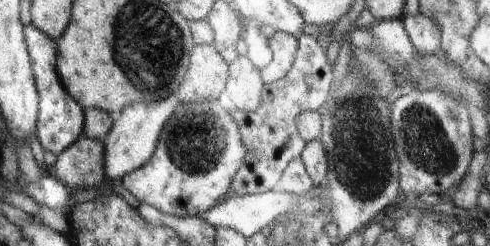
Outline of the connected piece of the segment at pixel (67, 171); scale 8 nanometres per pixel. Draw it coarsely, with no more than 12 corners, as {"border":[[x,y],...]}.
{"border":[[83,134],[50,170],[75,191],[106,186],[104,143]]}

